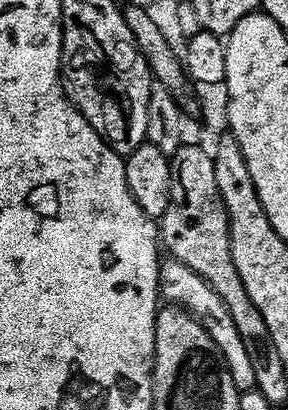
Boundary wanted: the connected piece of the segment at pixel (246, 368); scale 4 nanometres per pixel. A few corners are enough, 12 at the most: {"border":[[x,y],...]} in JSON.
{"border":[[161,261],[163,301],[185,308],[216,342],[239,393],[252,361],[220,294],[184,262]]}

